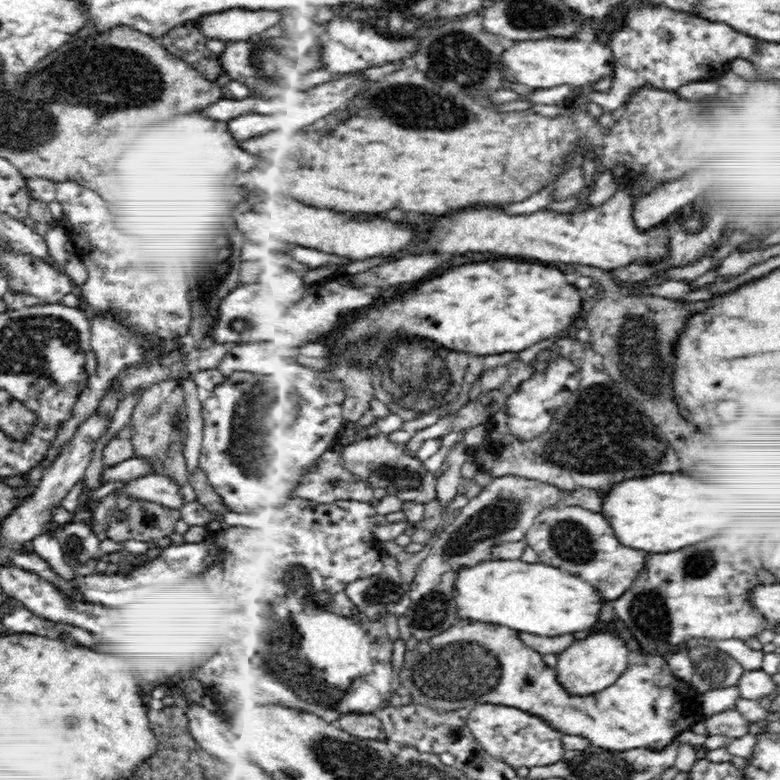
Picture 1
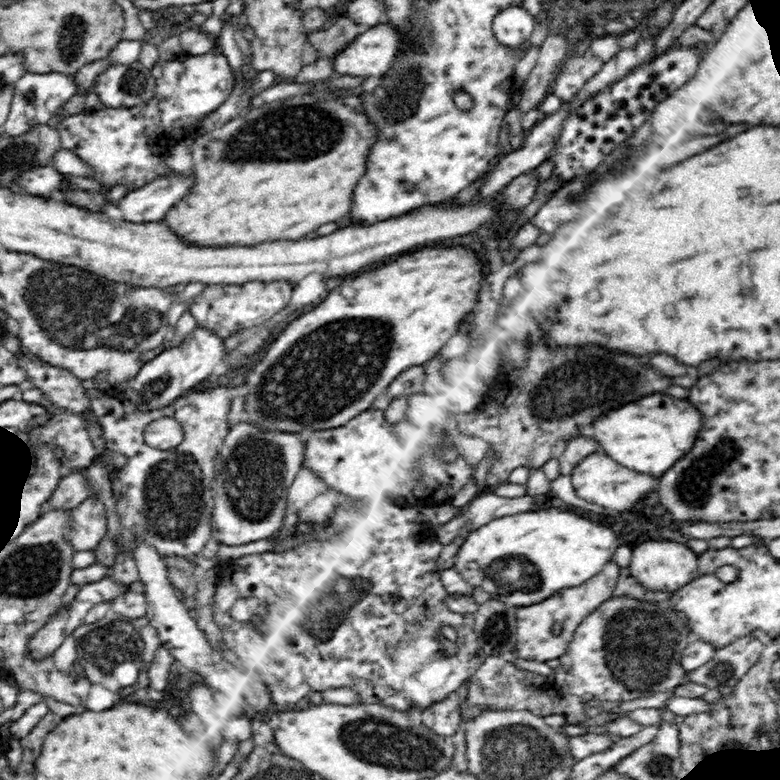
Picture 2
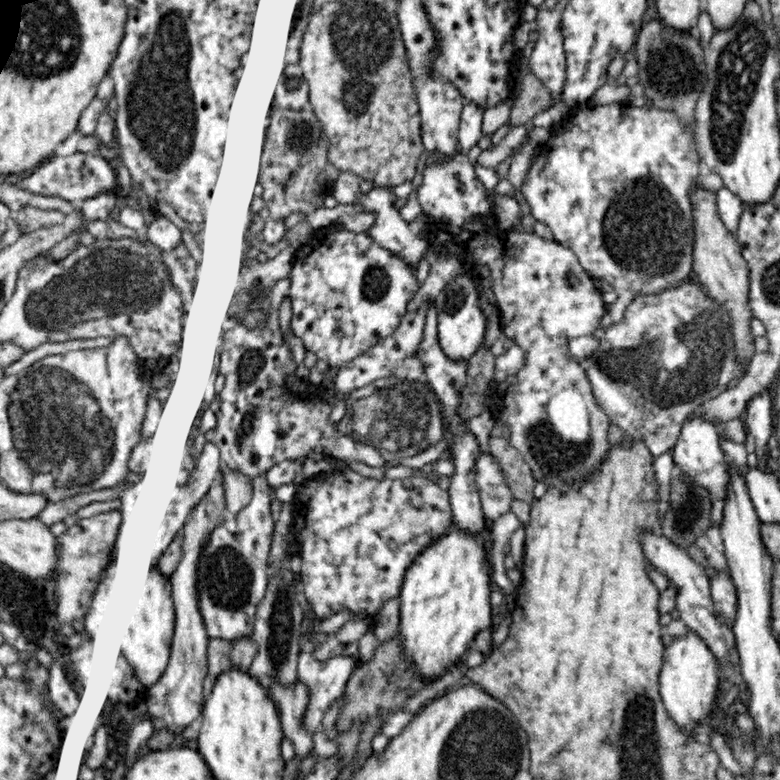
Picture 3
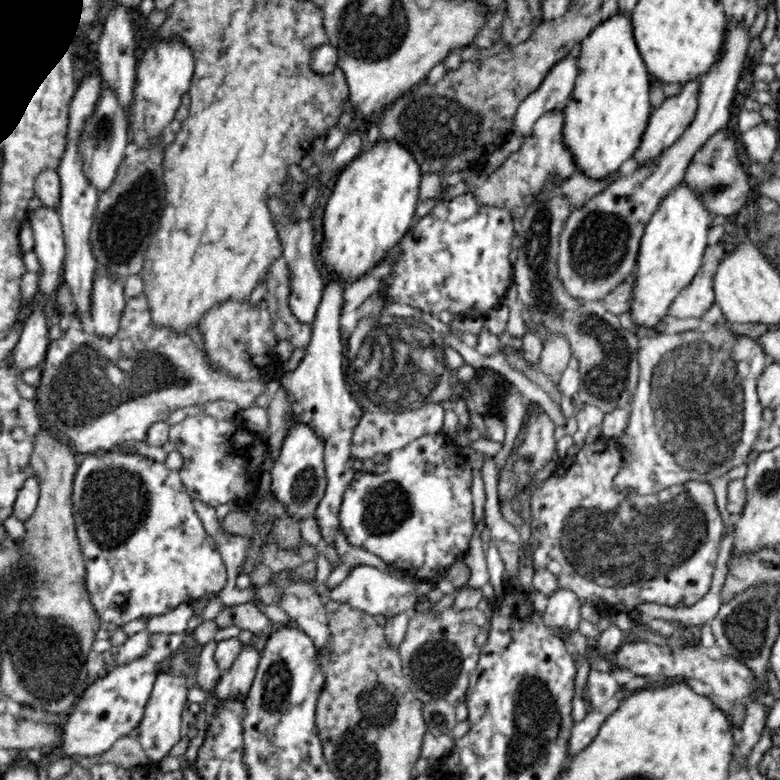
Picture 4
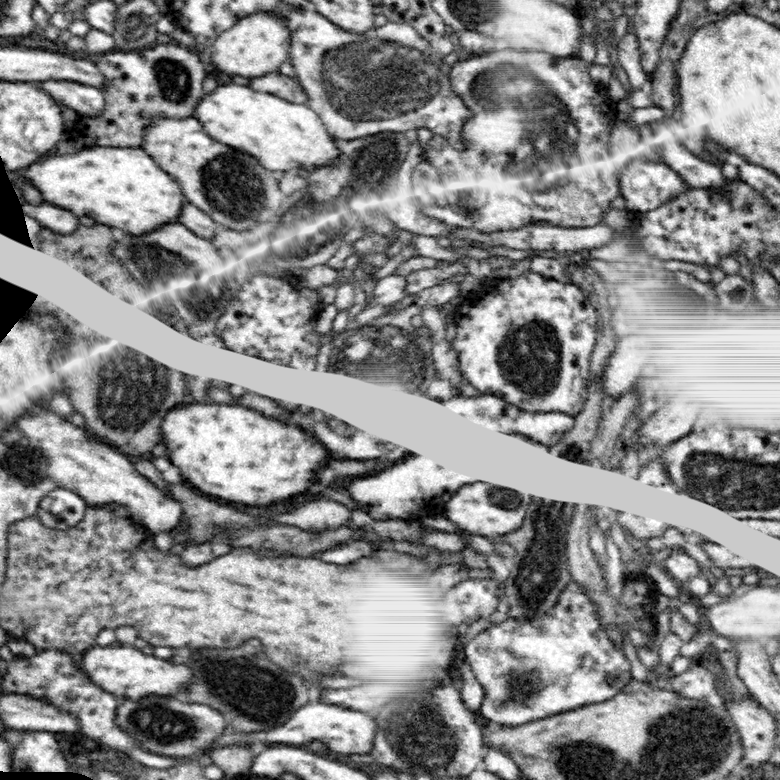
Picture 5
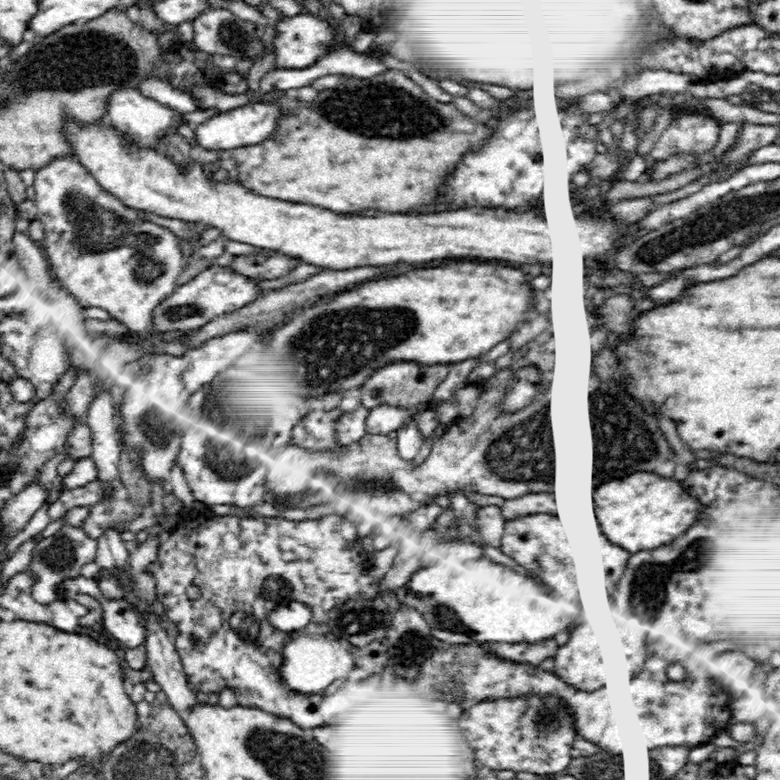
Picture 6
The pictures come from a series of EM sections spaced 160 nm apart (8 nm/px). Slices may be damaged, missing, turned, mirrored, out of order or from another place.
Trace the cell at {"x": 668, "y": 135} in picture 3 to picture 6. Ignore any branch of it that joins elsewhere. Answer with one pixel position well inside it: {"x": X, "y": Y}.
{"x": 131, "y": 112}

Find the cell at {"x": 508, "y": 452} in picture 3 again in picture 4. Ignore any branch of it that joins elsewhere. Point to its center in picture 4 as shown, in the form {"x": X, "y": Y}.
{"x": 286, "y": 327}

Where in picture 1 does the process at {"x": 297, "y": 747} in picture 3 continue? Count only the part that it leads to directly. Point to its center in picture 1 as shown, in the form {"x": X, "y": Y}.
{"x": 601, "y": 436}

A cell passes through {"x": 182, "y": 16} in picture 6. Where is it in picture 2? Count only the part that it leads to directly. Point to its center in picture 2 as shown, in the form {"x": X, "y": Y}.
{"x": 37, "y": 98}

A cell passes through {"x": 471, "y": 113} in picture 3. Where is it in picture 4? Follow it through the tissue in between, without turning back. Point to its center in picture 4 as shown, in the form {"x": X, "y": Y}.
{"x": 238, "y": 679}

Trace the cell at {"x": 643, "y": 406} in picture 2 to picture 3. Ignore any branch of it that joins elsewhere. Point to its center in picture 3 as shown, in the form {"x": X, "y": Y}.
{"x": 240, "y": 736}

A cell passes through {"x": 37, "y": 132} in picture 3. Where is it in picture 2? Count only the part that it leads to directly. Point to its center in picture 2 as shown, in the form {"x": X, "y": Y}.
{"x": 131, "y": 772}

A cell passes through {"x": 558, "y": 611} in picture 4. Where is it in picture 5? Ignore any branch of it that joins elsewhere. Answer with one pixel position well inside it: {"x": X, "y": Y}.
{"x": 644, "y": 186}

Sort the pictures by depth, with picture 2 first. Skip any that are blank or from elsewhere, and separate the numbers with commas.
2, 6, 1, 5, 4, 3

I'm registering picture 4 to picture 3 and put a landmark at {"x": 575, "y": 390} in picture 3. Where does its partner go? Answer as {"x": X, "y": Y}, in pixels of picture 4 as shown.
{"x": 220, "y": 358}

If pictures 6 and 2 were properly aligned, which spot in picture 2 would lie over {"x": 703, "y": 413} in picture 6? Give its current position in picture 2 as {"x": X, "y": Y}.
{"x": 698, "y": 324}

